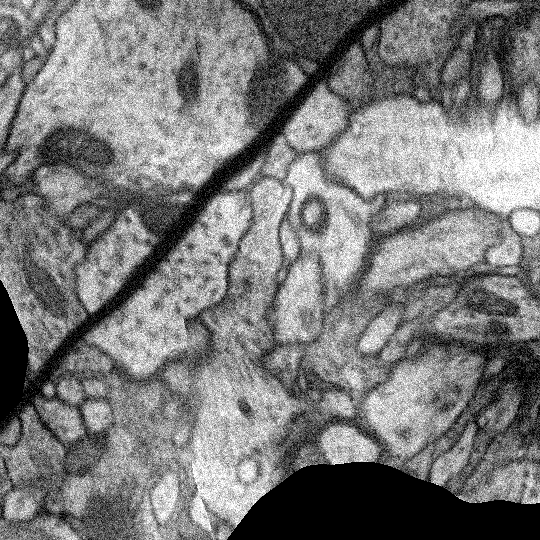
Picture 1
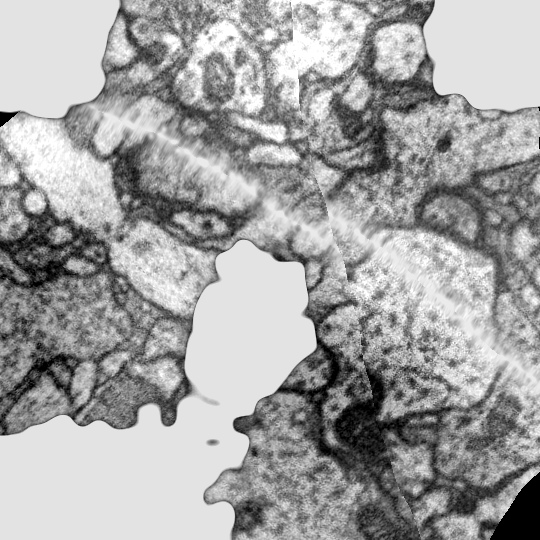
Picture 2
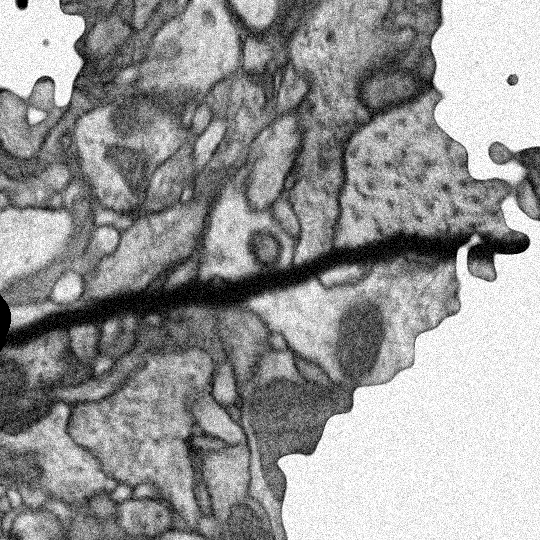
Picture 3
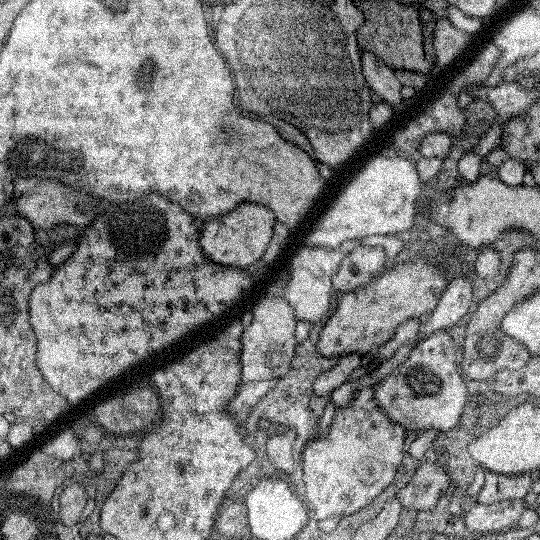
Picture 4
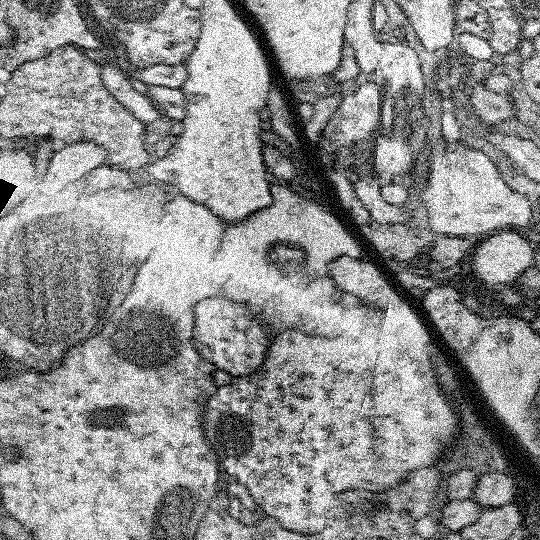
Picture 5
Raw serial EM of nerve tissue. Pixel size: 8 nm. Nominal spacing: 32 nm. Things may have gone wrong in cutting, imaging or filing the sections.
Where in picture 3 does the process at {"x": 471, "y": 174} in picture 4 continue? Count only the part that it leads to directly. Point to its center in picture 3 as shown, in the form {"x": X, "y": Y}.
{"x": 83, "y": 345}

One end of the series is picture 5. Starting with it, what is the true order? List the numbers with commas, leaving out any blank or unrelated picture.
5, 3, 1, 2, 4

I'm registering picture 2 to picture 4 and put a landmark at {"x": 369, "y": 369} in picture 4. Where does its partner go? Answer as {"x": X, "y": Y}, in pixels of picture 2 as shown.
{"x": 244, "y": 131}

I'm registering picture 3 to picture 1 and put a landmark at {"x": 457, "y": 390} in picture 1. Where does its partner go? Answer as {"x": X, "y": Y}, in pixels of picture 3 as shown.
{"x": 159, "y": 57}

